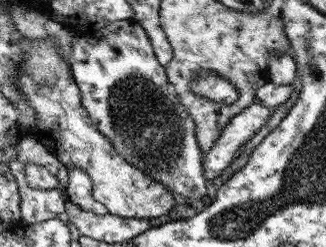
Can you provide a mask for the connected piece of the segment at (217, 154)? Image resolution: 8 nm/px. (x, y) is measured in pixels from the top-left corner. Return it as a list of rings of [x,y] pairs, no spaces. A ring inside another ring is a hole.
[[[255,102],[231,118],[218,142],[204,153],[203,166],[208,180],[219,177],[238,158],[246,143],[266,124],[273,107]]]

